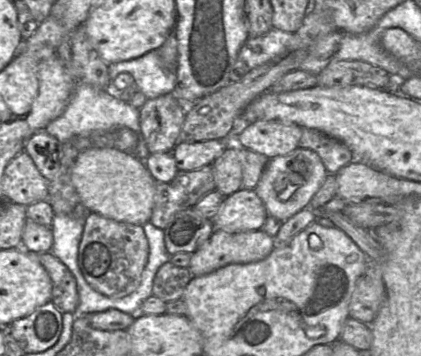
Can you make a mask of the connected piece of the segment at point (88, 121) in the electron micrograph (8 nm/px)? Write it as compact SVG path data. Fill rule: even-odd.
M77 83L64 112L51 121L45 131L62 144L75 136L88 136L95 132L108 132L122 127L140 135L139 110L121 101L115 92L106 92L87 83Z

